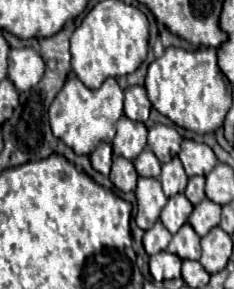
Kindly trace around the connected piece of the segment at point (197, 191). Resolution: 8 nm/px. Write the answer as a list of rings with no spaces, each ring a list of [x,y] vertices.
[[[192,176],[192,178],[188,180],[188,186],[186,186],[184,194],[186,194],[186,198],[188,198],[194,206],[200,204],[200,202],[206,198],[206,194],[204,194],[204,176]]]

